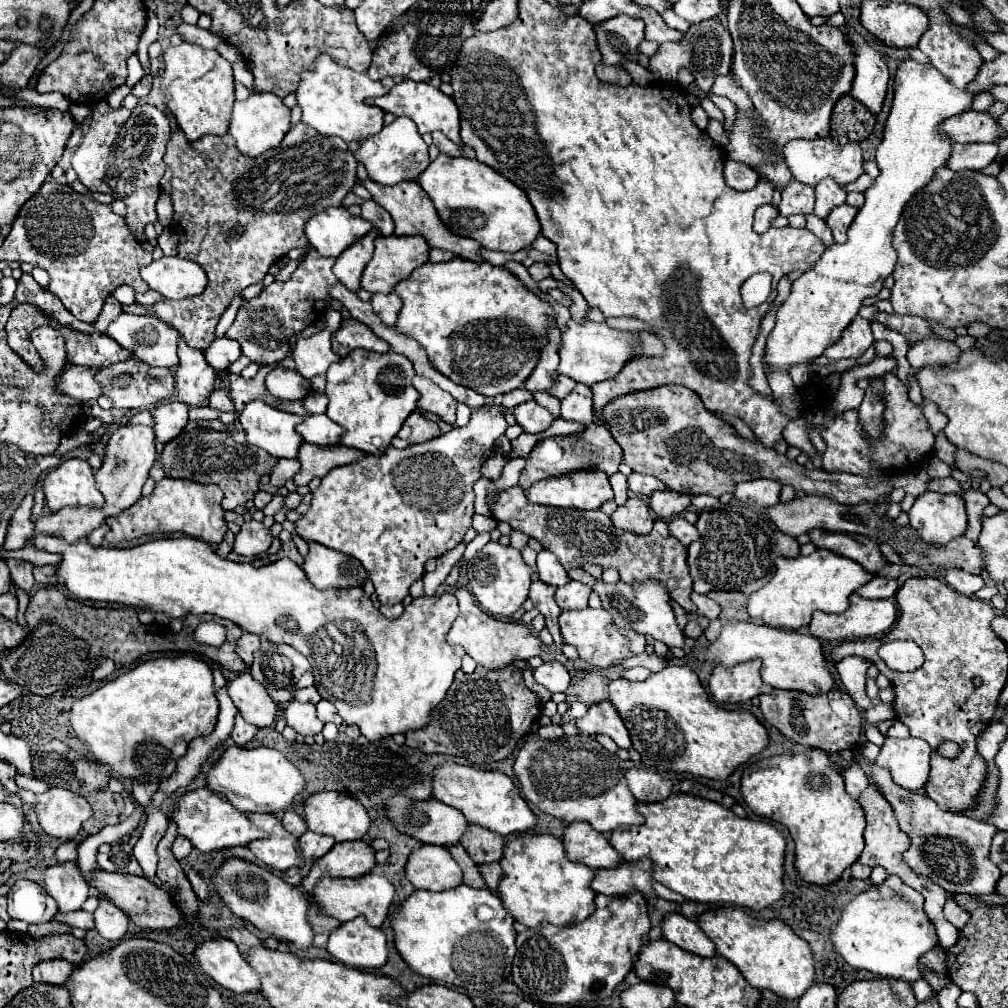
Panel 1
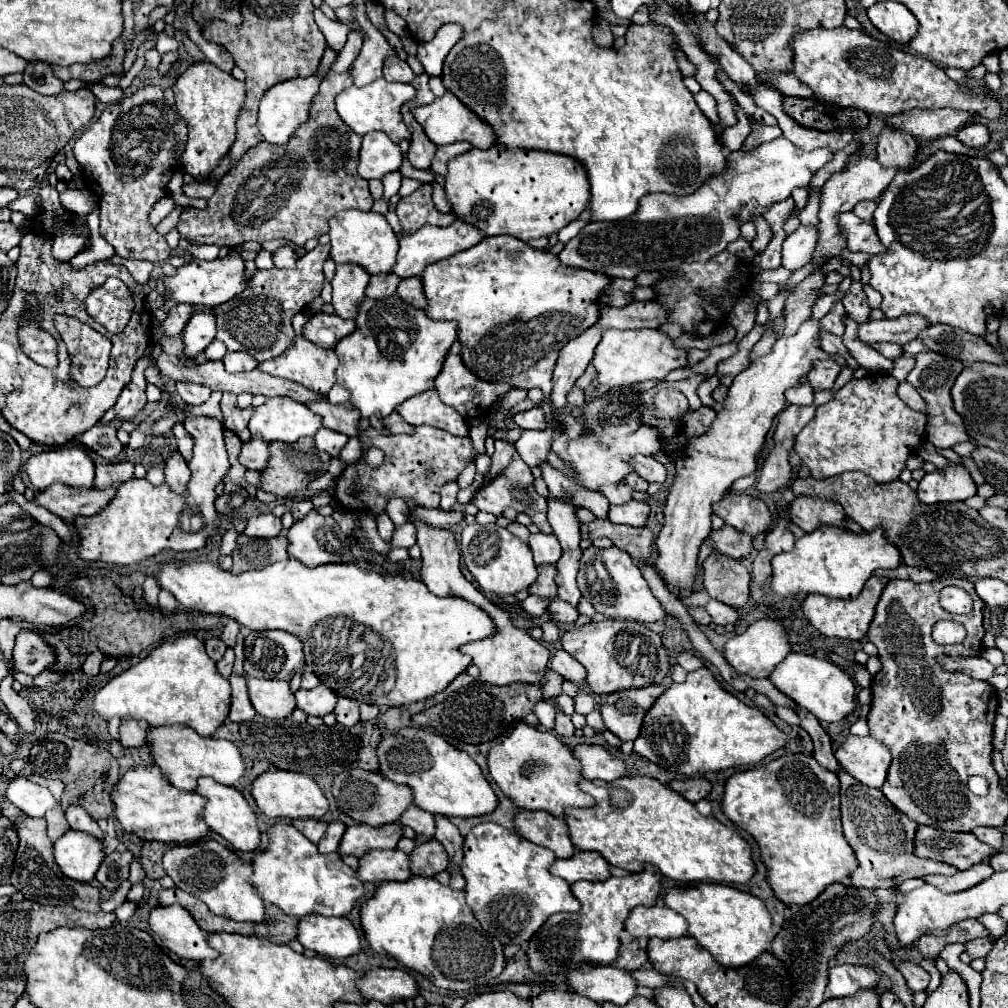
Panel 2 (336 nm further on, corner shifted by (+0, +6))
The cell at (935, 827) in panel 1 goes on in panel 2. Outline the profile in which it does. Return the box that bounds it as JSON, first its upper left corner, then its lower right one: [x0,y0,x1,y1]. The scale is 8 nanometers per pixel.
[972,826,1002,850]

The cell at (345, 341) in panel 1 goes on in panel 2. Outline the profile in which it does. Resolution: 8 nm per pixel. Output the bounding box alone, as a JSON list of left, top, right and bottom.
[302,314,354,348]

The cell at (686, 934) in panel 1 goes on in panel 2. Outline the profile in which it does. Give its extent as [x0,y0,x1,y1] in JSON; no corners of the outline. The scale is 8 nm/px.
[624,904,688,938]

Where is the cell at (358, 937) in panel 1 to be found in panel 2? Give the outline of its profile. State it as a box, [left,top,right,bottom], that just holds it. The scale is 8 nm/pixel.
[296,916,360,958]

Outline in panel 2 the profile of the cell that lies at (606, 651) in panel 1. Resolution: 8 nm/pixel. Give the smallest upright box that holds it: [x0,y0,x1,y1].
[560,620,670,694]

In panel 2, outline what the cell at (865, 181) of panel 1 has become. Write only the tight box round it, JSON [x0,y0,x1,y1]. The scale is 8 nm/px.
[798,194,820,226]

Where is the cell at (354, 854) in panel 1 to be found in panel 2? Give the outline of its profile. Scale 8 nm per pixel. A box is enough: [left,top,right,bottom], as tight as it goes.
[338,824,402,858]

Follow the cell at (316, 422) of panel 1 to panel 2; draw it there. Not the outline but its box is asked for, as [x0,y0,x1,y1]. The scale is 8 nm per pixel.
[314,428,348,458]

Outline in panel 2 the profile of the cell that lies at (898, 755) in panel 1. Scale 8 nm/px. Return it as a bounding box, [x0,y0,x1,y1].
[834,736,892,788]

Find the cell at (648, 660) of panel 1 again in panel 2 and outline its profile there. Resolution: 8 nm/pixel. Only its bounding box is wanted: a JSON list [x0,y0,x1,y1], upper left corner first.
[678,652,704,672]

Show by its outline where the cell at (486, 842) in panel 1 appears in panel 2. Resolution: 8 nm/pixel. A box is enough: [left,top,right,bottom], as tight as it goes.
[410,840,448,878]

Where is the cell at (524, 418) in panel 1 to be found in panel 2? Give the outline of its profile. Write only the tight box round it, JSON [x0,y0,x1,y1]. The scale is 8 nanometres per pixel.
[512,408,546,430]

